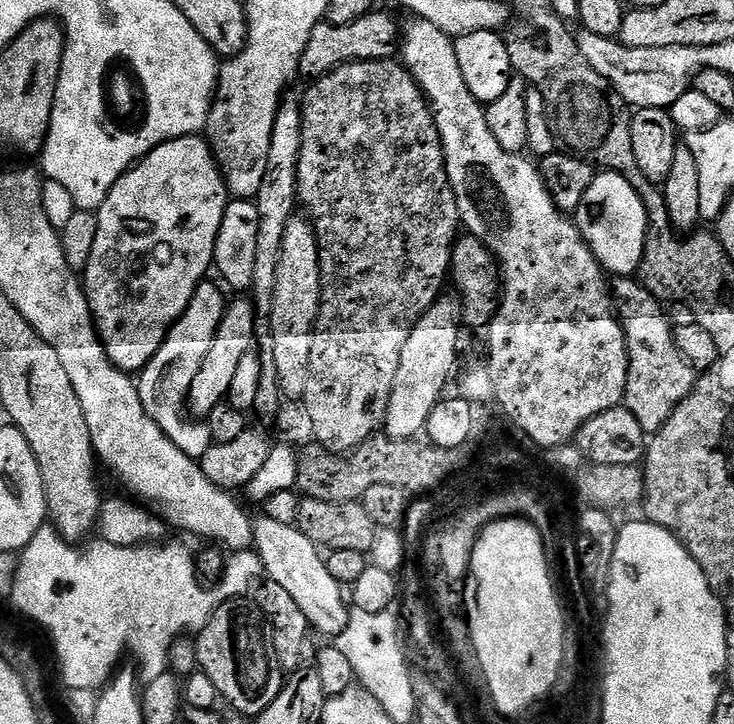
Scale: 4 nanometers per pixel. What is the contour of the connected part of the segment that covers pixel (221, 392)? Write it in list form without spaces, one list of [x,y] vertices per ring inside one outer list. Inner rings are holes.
[[[236,298],[236,300],[227,305],[224,310],[224,317],[216,331],[214,342],[210,342],[210,351],[206,354],[202,366],[198,369],[198,374],[194,377],[194,383],[190,385],[188,391],[188,411],[193,417],[207,418],[210,410],[214,410],[214,406],[225,403],[228,391],[230,390],[230,382],[234,379],[234,370],[247,352],[253,351],[254,345],[257,343],[256,310],[248,298]]]

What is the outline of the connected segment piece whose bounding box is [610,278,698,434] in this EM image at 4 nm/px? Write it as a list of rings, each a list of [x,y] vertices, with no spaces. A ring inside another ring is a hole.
[[[613,279],[610,291],[616,315],[620,317],[620,325],[624,328],[624,337],[628,343],[628,377],[622,404],[630,410],[630,414],[634,414],[634,418],[638,418],[645,434],[655,434],[658,430],[662,430],[662,426],[666,426],[670,414],[674,414],[682,398],[690,394],[690,390],[697,382],[698,373],[688,365],[686,358],[682,358],[678,350],[674,327],[666,315],[665,305],[657,300],[654,294],[650,294],[650,290],[646,290],[639,279]]]

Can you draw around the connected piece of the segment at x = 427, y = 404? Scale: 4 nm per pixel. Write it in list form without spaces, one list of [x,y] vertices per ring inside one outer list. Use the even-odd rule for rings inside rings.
[[[441,298],[427,308],[414,330],[410,330],[410,338],[406,338],[402,362],[398,362],[398,374],[394,378],[390,394],[390,406],[386,410],[382,425],[383,431],[395,440],[411,440],[427,429],[430,414],[445,395],[444,387],[456,368],[456,351],[460,348],[460,328],[462,329],[462,308],[455,299],[452,300]]]

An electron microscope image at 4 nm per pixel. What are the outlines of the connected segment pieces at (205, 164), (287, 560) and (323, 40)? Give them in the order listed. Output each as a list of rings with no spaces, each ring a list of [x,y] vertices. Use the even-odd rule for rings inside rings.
[[[189,134],[177,140],[168,140],[148,152],[106,194],[106,202],[96,212],[97,237],[88,265],[82,271],[84,293],[96,321],[96,330],[104,343],[106,354],[114,366],[129,374],[139,374],[158,354],[168,331],[190,306],[194,290],[205,283],[204,276],[216,259],[218,230],[230,195],[224,184],[212,147],[200,134]]]
[[[263,514],[255,517],[252,537],[254,551],[260,557],[267,579],[278,582],[278,586],[283,586],[290,598],[302,606],[302,614],[306,614],[309,625],[315,631],[317,628],[329,638],[335,638],[342,630],[346,630],[350,604],[345,589],[334,578],[334,574],[330,574],[327,559],[313,540],[306,538],[306,534],[302,534],[302,530],[295,524],[274,522],[274,518]]]
[[[373,10],[358,22],[350,22],[350,26],[336,26],[322,22],[314,26],[314,34],[310,34],[310,42],[306,42],[306,50],[302,50],[299,75],[308,76],[309,81],[318,80],[328,72],[334,71],[339,64],[348,64],[351,60],[383,60],[389,55],[388,47],[398,40],[396,20],[388,12]]]

